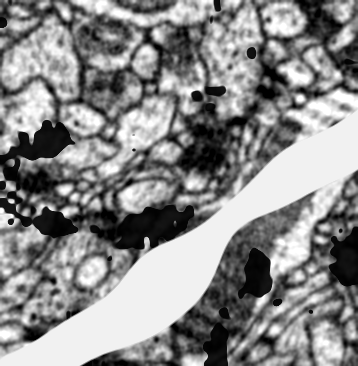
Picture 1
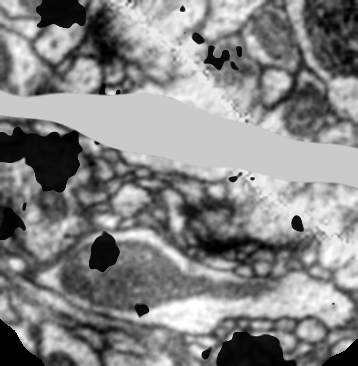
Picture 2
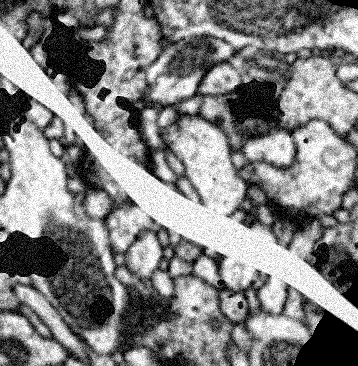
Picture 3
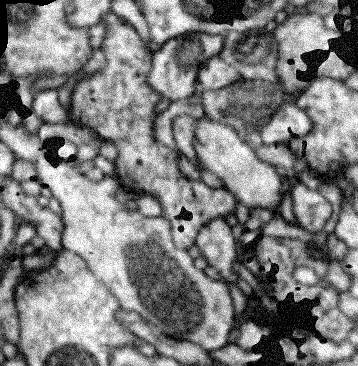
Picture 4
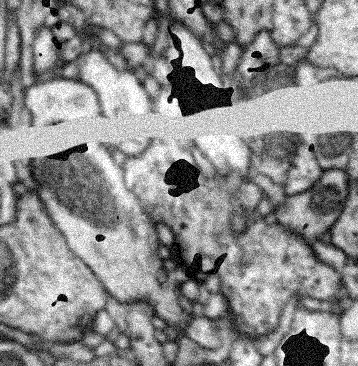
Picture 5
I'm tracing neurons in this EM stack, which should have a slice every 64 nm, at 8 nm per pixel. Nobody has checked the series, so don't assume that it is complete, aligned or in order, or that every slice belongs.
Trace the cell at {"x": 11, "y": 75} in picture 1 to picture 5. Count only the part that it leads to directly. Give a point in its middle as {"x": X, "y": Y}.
{"x": 344, "y": 43}

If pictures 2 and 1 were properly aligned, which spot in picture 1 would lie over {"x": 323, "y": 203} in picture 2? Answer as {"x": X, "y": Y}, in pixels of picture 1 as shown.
{"x": 230, "y": 58}

